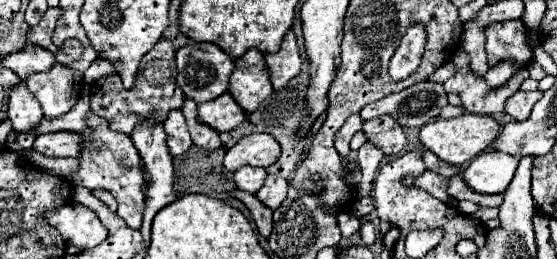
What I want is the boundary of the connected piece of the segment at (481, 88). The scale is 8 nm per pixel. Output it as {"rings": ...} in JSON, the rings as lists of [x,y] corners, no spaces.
{"rings":[[[457,50],[453,62],[457,64],[457,72],[453,78],[445,80],[443,86],[447,94],[457,94],[461,98],[465,110],[477,114],[503,112],[507,98],[511,98],[519,90],[519,84],[529,78],[527,68],[519,68],[505,86],[491,90],[483,78],[477,78],[469,72],[469,56],[465,50]]]}

